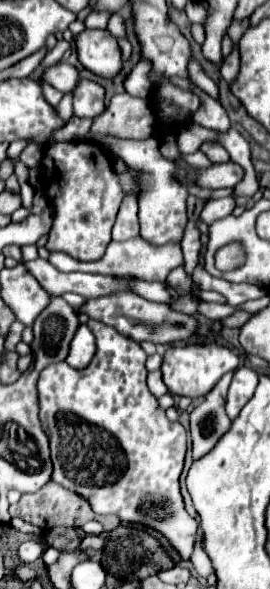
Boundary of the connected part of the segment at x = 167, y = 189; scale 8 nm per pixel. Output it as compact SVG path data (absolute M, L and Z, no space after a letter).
M108 138L104 142L114 154L118 154L134 172L138 172L140 196L138 196L138 220L140 236L152 244L180 242L184 236L184 226L188 222L188 190L178 182L178 172L174 162L160 154L160 142L156 138L146 140L118 140Z

